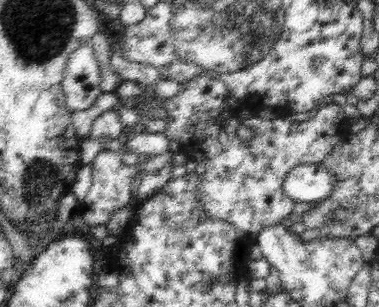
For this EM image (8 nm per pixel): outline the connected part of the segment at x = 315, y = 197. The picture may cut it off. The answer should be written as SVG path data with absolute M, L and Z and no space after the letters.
M315 164L295 165L282 182L283 194L292 202L314 203L326 197L332 187L332 176Z

